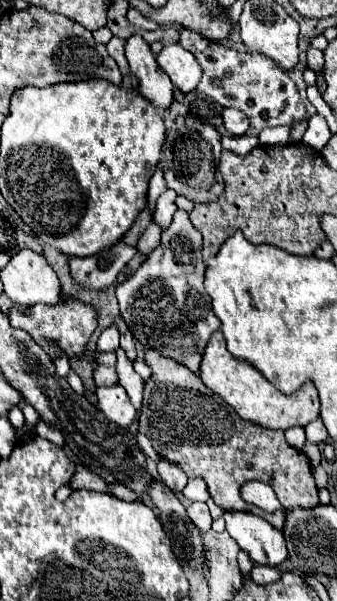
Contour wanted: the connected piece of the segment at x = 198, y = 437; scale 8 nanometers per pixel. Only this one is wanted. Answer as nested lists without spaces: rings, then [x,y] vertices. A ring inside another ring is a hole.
[[[153,349],[145,353],[145,363],[151,367],[153,375],[145,383],[143,409],[139,411],[139,431],[151,439],[153,449],[163,459],[179,465],[189,477],[203,477],[211,497],[221,509],[247,511],[267,519],[273,527],[283,529],[287,511],[297,507],[313,509],[319,505],[309,459],[303,451],[285,443],[283,431],[271,431],[243,421],[235,409],[207,389],[183,363],[163,357]],[[253,479],[273,487],[277,499],[281,501],[279,511],[265,513],[241,499],[241,487]]]

